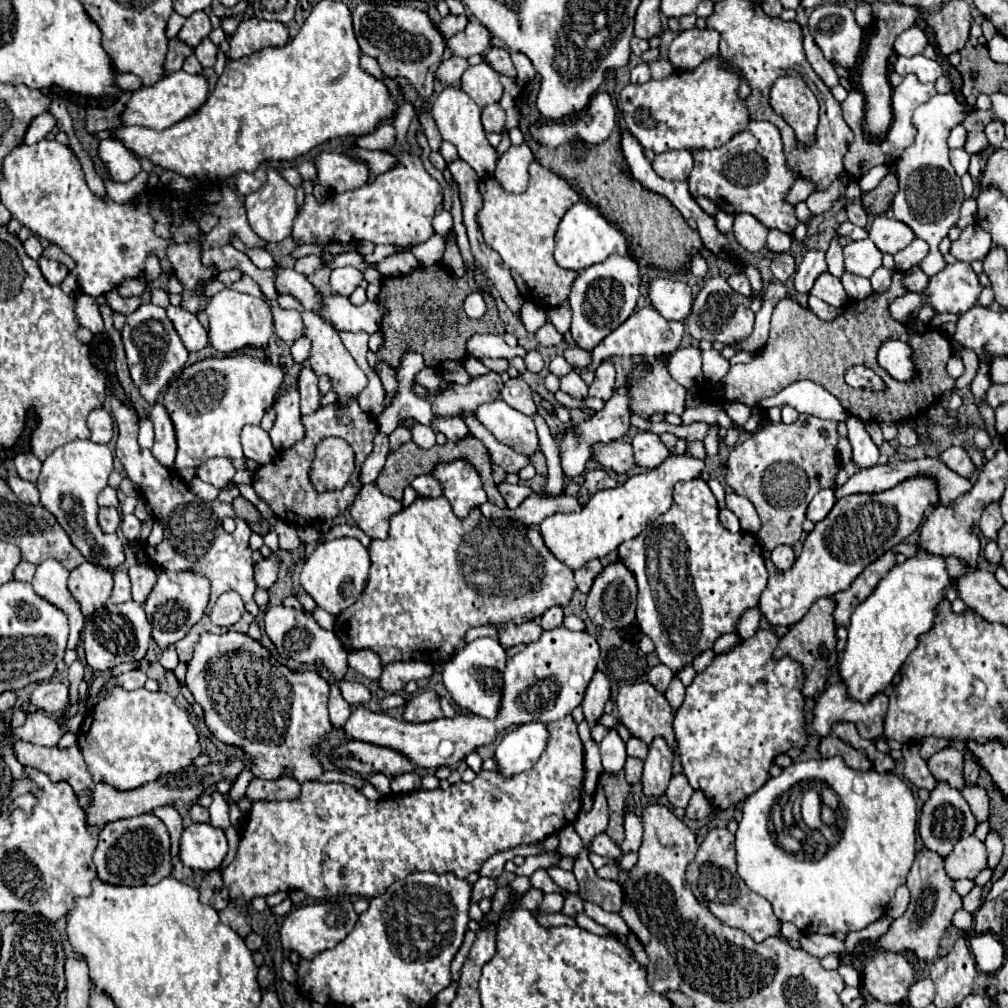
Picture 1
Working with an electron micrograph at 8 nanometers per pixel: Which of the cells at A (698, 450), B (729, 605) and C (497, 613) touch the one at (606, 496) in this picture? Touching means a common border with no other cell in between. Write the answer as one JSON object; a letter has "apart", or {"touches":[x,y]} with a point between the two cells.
{"A":{"touches":[693,457]},"B":{"touches":[660,514]},"C":{"touches":[551,552]}}

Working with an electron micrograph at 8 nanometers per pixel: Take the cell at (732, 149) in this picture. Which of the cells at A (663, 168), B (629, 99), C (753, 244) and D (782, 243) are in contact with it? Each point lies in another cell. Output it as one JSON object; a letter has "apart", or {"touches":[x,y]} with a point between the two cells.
{"A":{"touches":[692,166]},"B":{"touches":[726,142]},"C":{"touches":[755,218]},"D":{"touches":[781,232]}}

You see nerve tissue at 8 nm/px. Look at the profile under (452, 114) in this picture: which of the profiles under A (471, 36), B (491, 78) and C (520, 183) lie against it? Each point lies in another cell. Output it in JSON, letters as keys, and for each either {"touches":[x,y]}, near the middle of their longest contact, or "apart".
{"A":"apart","B":{"touches":[469,97]},"C":{"touches":[496,165]}}

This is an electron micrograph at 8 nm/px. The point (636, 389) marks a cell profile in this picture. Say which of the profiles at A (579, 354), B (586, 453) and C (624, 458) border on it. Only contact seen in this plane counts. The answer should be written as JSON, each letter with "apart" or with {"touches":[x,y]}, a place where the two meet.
{"A":"apart","B":{"touches":[628,398]},"C":"apart"}

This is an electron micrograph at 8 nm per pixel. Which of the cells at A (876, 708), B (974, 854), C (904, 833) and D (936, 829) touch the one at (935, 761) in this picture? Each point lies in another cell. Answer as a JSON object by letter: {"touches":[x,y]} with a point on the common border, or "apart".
{"A":"apart","B":"apart","C":"apart","D":{"touches":[949,784]}}

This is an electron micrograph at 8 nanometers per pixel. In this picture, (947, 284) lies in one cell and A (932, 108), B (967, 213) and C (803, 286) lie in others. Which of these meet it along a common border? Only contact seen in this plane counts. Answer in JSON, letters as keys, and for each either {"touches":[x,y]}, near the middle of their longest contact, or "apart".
{"A":{"touches":[937,272]},"B":"apart","C":"apart"}

